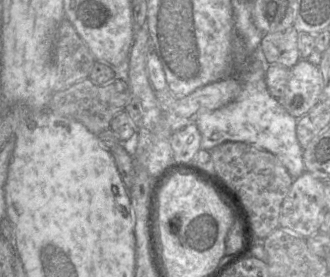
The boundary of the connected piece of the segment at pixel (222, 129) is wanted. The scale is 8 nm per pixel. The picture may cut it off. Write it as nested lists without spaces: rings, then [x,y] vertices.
[[[259,48],[259,52],[252,56],[251,61],[246,64],[245,67],[236,67],[233,75],[236,75],[242,84],[242,90],[239,96],[226,106],[201,115],[196,122],[196,125],[202,136],[201,149],[210,151],[213,148],[228,141],[244,142],[273,153],[285,166],[293,179],[295,179],[306,171],[303,161],[303,148],[299,144],[296,135],[298,119],[289,114],[280,104],[278,99],[269,93],[265,82],[265,72],[267,65],[268,64],[264,60]]]

